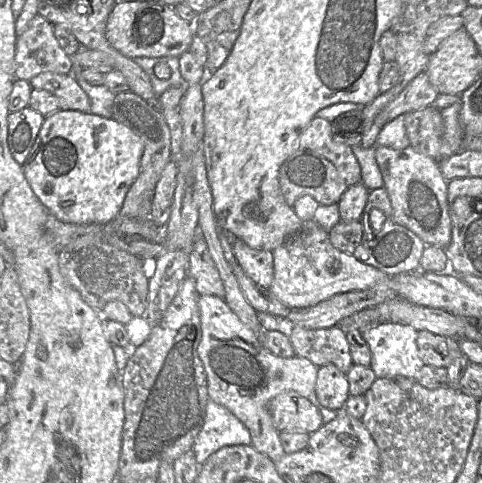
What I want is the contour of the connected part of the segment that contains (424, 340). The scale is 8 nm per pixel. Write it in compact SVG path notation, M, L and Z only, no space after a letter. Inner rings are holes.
M428 330L418 331L417 347L423 363L436 367L448 368L455 359L464 355L456 339Z

